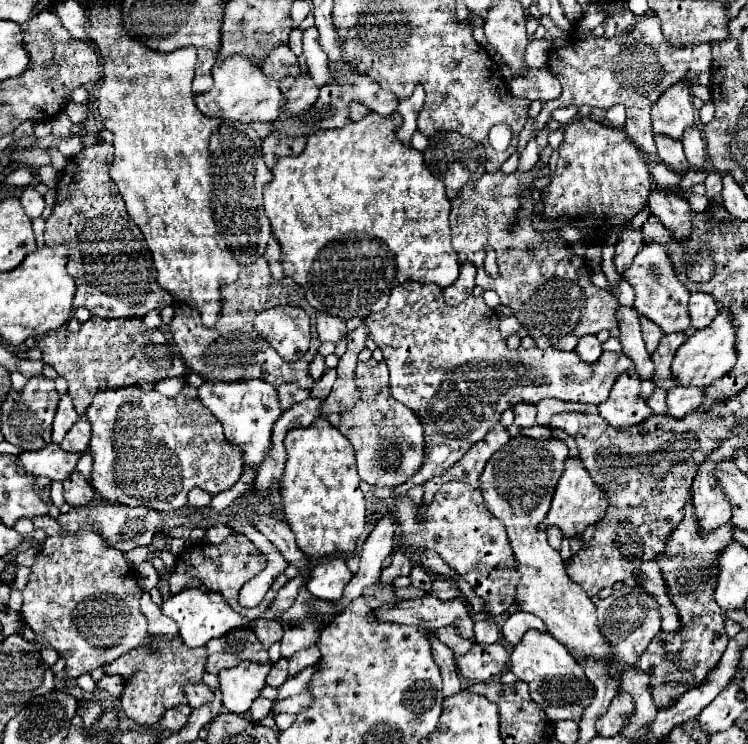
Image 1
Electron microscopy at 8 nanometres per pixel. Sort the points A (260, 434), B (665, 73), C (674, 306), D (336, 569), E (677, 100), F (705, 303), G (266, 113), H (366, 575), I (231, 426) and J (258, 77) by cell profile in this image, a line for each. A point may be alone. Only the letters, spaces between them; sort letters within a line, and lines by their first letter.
A I
B
C
D
E
F
G J
H

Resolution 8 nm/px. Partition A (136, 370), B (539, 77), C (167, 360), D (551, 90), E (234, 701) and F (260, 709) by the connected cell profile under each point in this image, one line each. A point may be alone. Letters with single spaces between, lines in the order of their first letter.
A C
B D
E
F

